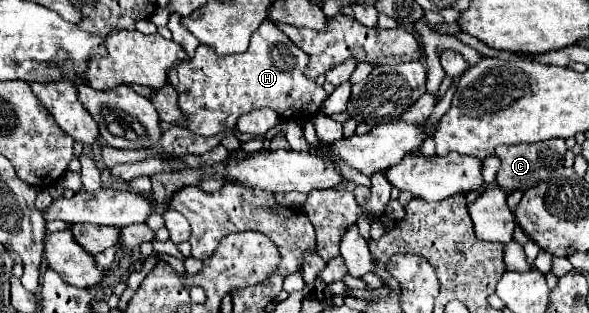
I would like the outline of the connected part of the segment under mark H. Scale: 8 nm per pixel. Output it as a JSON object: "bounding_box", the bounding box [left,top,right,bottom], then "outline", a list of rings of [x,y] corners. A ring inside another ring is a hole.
{"bounding_box":[176,19,328,137],"outline":[[[264,19],[258,31],[254,31],[246,53],[216,57],[208,45],[200,45],[192,59],[182,61],[176,67],[178,107],[188,117],[186,127],[196,135],[210,137],[230,131],[240,115],[262,107],[274,109],[282,119],[308,119],[304,117],[308,113],[314,117],[328,95],[312,79],[302,75],[306,63],[308,55],[298,49],[270,19]]]}

